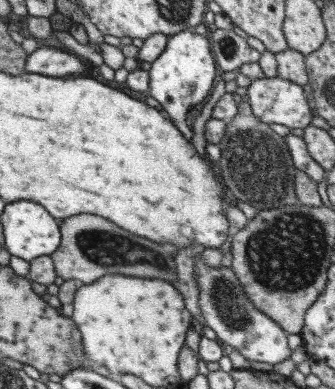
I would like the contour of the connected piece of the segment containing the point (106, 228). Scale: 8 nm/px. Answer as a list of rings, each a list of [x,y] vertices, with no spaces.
[[[77,214],[65,218],[58,223],[60,232],[59,246],[49,254],[56,276],[63,280],[74,280],[89,284],[105,274],[123,274],[123,276],[139,276],[139,278],[157,278],[172,283],[176,279],[175,263],[171,247],[160,245],[146,238],[137,238],[105,218],[97,218],[91,214]]]

